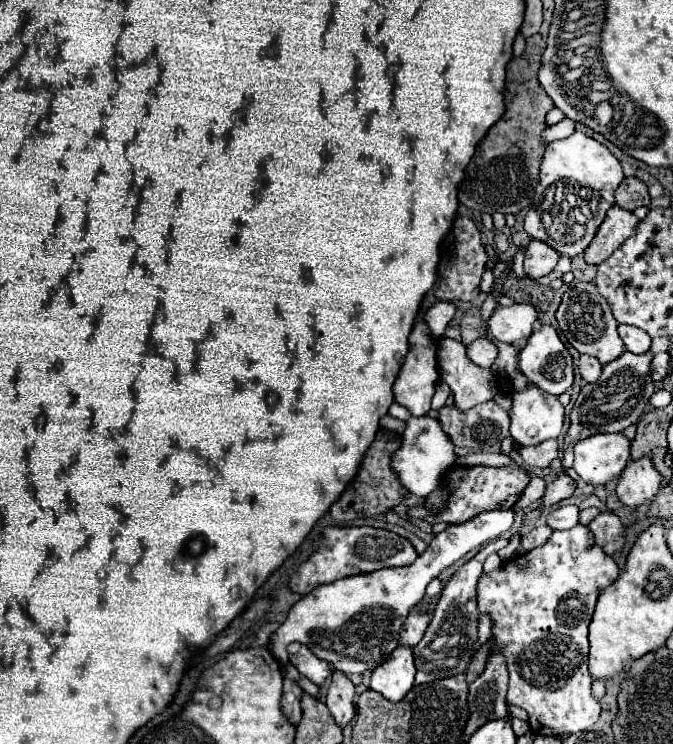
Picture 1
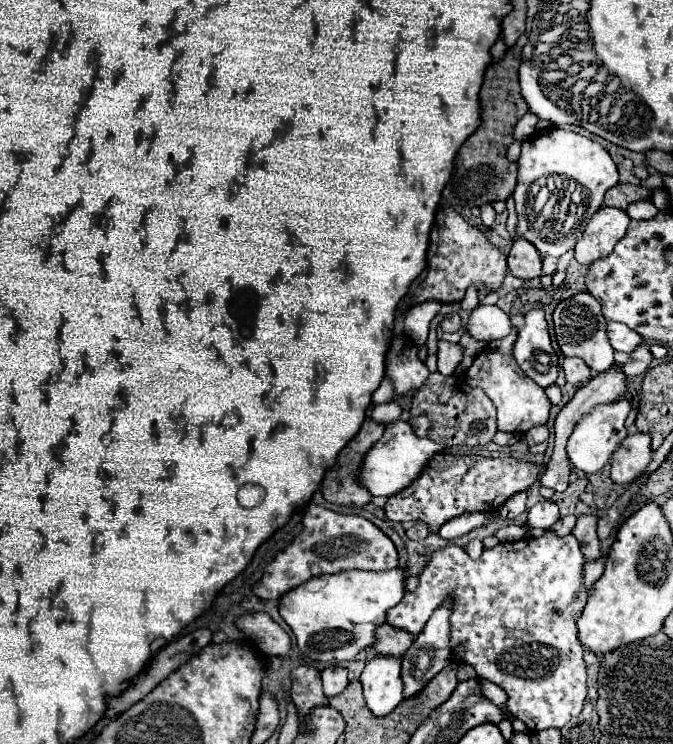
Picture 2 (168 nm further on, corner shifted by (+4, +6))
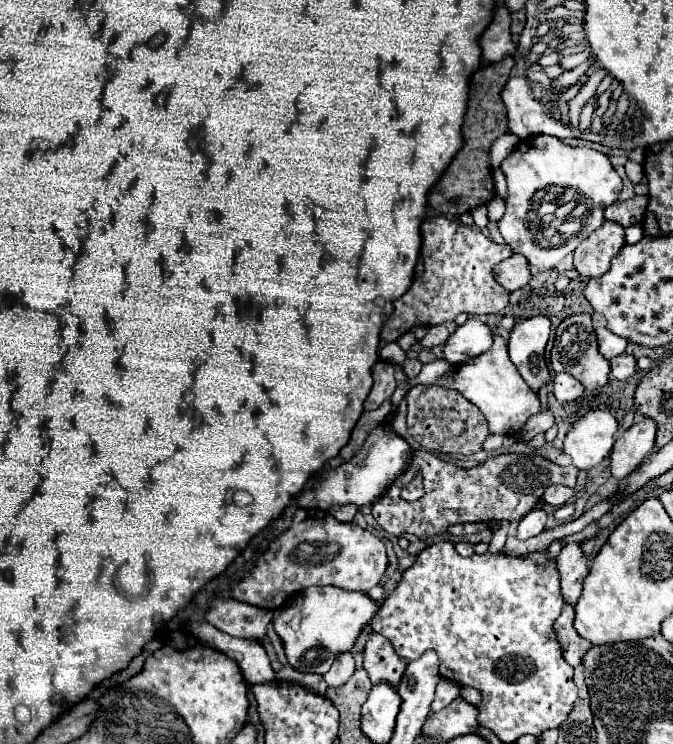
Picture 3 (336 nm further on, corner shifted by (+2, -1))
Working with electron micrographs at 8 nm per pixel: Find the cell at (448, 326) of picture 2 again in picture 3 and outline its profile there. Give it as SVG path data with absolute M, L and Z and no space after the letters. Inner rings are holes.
M447 322L447 324L441 324L441 326L431 326L427 330L427 334L419 340L419 346L423 348L433 348L433 346L443 346L445 338L449 334L453 334L453 330L457 328L455 322Z

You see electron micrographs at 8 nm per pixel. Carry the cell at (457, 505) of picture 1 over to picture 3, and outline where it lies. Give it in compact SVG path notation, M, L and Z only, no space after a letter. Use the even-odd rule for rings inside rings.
M413 450L411 452L411 460L409 466L403 474L399 474L389 488L371 504L371 516L375 518L375 522L389 534L393 536L403 536L403 534L415 534L417 538L429 538L441 532L447 532L447 526L451 524L459 524L459 522L471 522L471 524L481 524L481 522L501 522L501 520L521 520L543 496L543 492L549 486L555 484L563 484L569 488L575 488L577 482L577 474L579 470L575 466L557 466L555 462L539 456L539 454L499 454L499 456L491 456L485 462L481 462L475 468L457 468L455 464L449 464L441 458L437 458L431 452L423 452L423 450ZM421 470L423 472L423 482L425 482L425 496L419 498L417 502L405 502L399 498L401 488L415 476L415 472Z

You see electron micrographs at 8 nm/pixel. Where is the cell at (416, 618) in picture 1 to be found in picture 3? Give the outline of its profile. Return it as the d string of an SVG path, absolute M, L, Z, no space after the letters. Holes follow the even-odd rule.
M369 634L363 650L363 668L373 684L387 682L399 686L407 662L397 658L391 642L381 634Z

